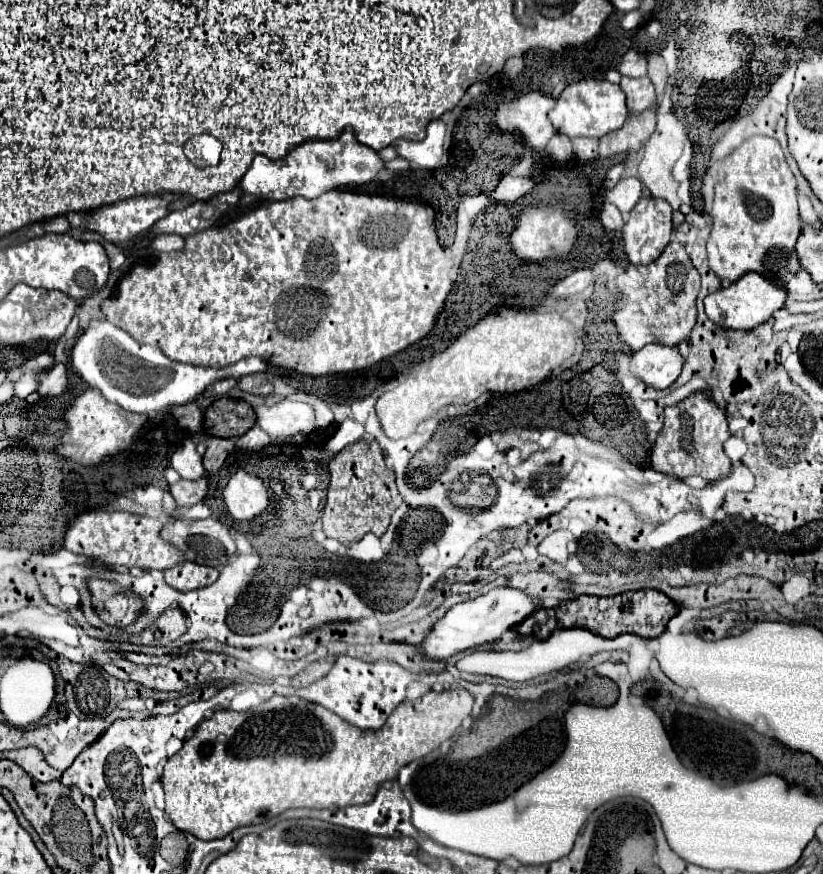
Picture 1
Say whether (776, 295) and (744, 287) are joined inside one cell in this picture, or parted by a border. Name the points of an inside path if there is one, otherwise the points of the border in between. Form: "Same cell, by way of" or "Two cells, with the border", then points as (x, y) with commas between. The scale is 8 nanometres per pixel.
Same cell, by way of (758, 292)

